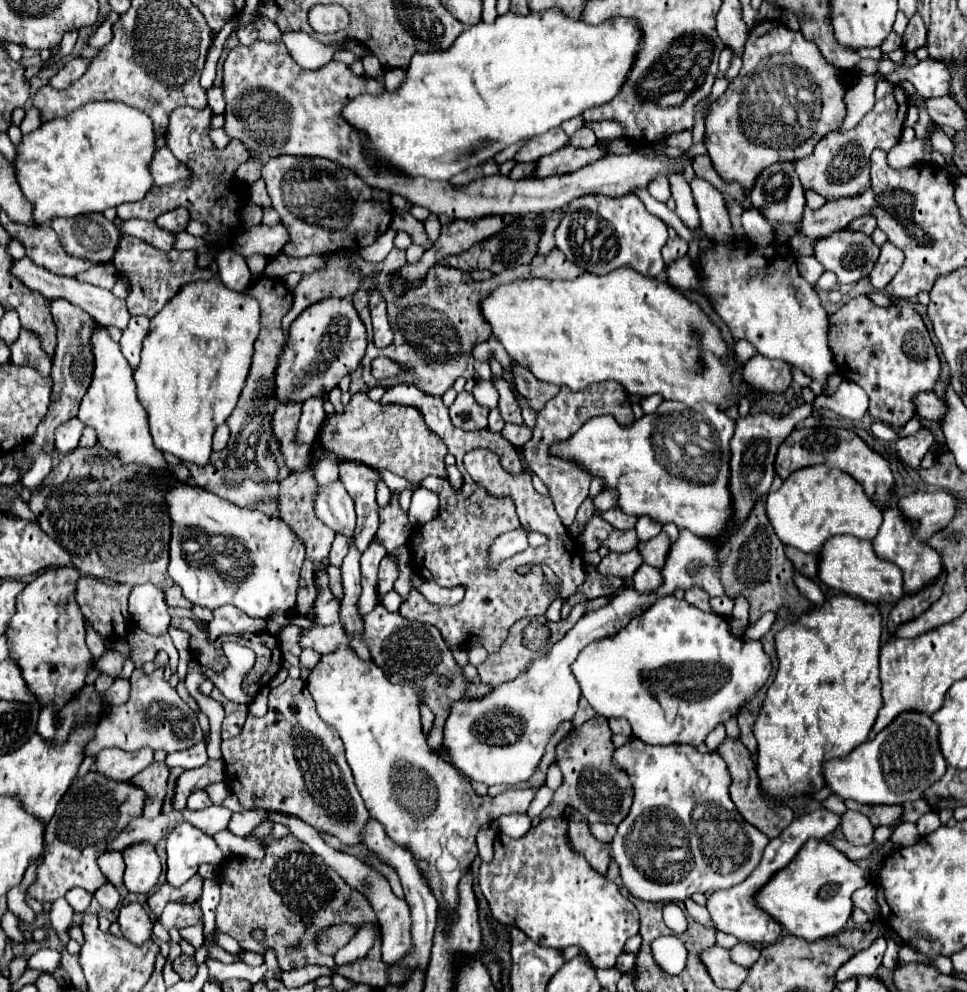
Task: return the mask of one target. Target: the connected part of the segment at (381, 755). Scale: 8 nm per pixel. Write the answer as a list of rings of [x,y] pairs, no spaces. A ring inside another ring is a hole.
[[[341,646],[335,654],[323,656],[321,662],[311,670],[307,678],[307,686],[317,704],[319,716],[339,732],[345,744],[347,762],[353,770],[355,784],[369,814],[385,826],[387,834],[395,842],[401,842],[403,846],[411,848],[411,852],[419,862],[419,868],[429,880],[429,886],[439,906],[451,912],[457,904],[457,882],[477,856],[475,836],[479,832],[479,826],[501,815],[525,814],[531,800],[537,794],[537,788],[527,788],[527,790],[513,788],[513,790],[505,790],[495,798],[477,796],[471,784],[467,782],[467,778],[427,746],[427,740],[421,732],[419,698],[415,690],[407,690],[405,686],[391,684],[373,662],[359,660],[359,656],[347,646]],[[449,858],[453,860],[451,868],[447,868]]]

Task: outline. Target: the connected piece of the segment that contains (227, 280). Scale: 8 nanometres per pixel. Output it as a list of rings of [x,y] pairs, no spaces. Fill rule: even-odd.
[[[224,248],[218,253],[218,274],[222,283],[230,290],[241,292],[250,285],[251,272],[245,257],[232,248]]]

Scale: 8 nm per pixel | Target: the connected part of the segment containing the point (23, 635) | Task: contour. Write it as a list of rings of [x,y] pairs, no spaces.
[[[71,564],[39,574],[19,594],[17,614],[11,618],[5,632],[11,646],[11,660],[23,670],[29,690],[41,704],[55,702],[57,710],[83,688],[87,668],[93,660],[85,646],[85,616],[75,600],[79,578],[79,570]]]

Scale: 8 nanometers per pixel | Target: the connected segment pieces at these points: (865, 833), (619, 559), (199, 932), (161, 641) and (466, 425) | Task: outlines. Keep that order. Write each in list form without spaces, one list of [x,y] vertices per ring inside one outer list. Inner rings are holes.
[[[847,810],[841,816],[841,832],[855,846],[863,846],[863,844],[869,844],[873,840],[873,826],[871,826],[869,818],[861,812]]]
[[[631,550],[631,552],[623,552],[623,554],[617,554],[617,552],[609,552],[607,556],[603,556],[603,560],[599,562],[597,570],[601,574],[613,574],[613,576],[621,576],[625,580],[629,580],[635,570],[643,564],[643,558],[639,554],[639,550]]]
[[[200,922],[195,926],[183,928],[179,932],[180,935],[184,937],[190,944],[192,944],[197,950],[202,946],[202,943],[204,942],[203,928],[203,922]]]
[[[133,628],[129,644],[131,644],[131,650],[133,650],[131,660],[135,662],[135,666],[143,666],[145,662],[153,660],[159,650],[165,650],[169,654],[171,668],[177,670],[177,658],[179,658],[179,654],[177,654],[177,650],[175,650],[169,634],[151,636],[151,634],[147,634],[147,632],[139,630],[139,628]]]
[[[469,392],[457,394],[455,402],[449,406],[449,414],[451,414],[451,422],[457,428],[463,428],[463,430],[487,428],[489,408],[477,404],[473,394],[469,394]]]

